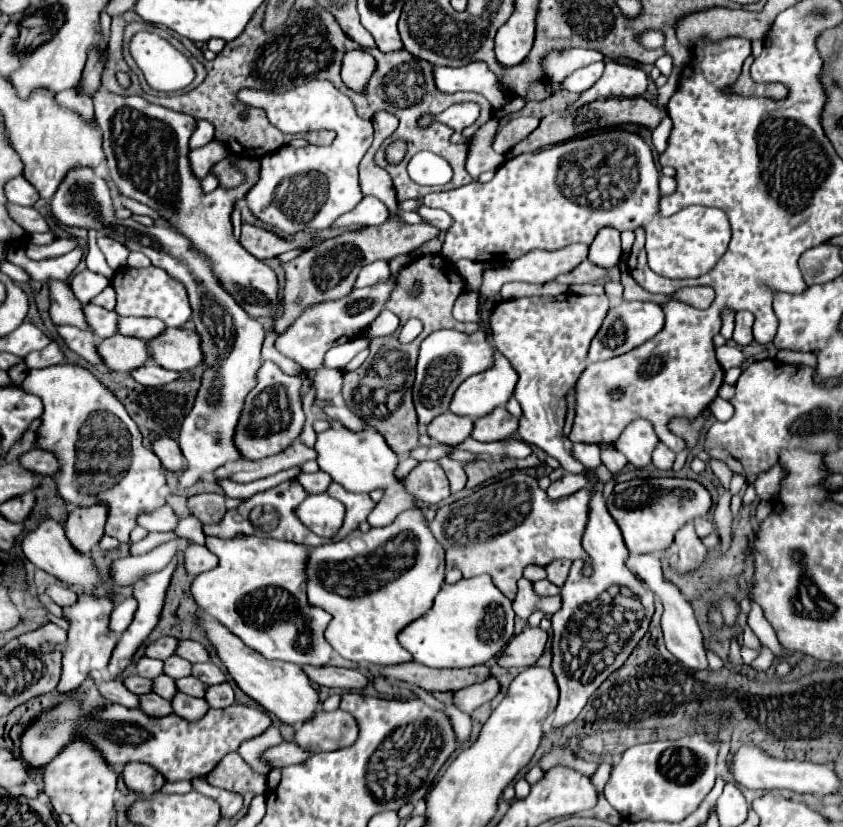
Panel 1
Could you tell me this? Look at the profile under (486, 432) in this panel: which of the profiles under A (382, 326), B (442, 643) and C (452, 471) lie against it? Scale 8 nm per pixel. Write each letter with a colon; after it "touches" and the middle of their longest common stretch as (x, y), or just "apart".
A: apart
B: apart
C: apart

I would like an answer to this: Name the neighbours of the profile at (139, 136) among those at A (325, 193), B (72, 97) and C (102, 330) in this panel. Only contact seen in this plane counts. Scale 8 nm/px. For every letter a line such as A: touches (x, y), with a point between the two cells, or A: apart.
A: touches (256, 181)
B: touches (93, 108)
C: apart

